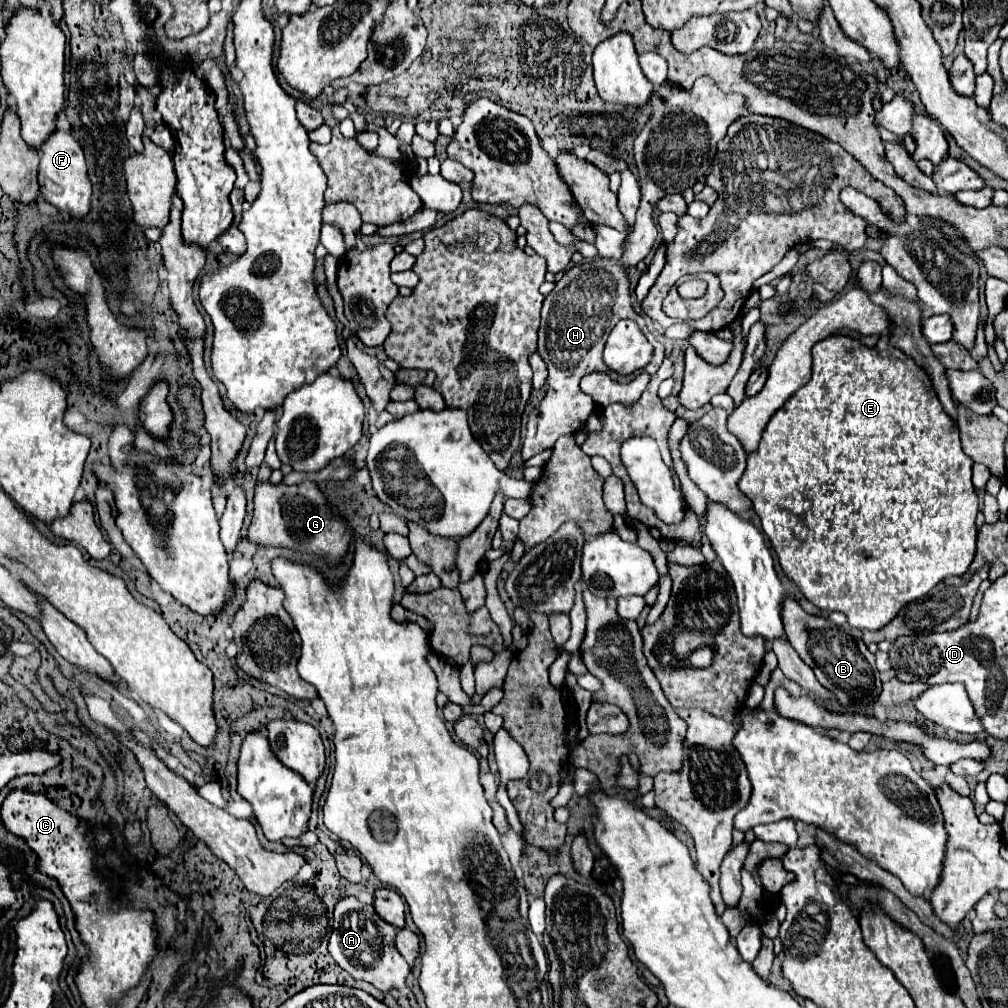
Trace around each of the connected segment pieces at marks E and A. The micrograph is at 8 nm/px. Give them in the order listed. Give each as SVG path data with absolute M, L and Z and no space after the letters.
M889 335L881 336L874 349L849 336L831 336L813 348L811 380L771 416L757 452L747 456L747 468L739 480L739 490L753 502L753 510L761 518L763 532L779 556L785 576L799 586L803 596L821 610L843 612L853 628L879 630L889 624L907 602L925 596L933 586L949 576L963 576L973 562L977 542L977 494L971 484L971 464L973 460L961 450L959 428L943 412L929 376L913 359L889 343Z
M349 896L335 904L329 952L333 960L355 980L365 980L381 992L391 992L393 988L401 990L407 986L407 976L411 974L411 968L395 948L395 934L397 930L383 922L373 906L361 904L357 898Z

